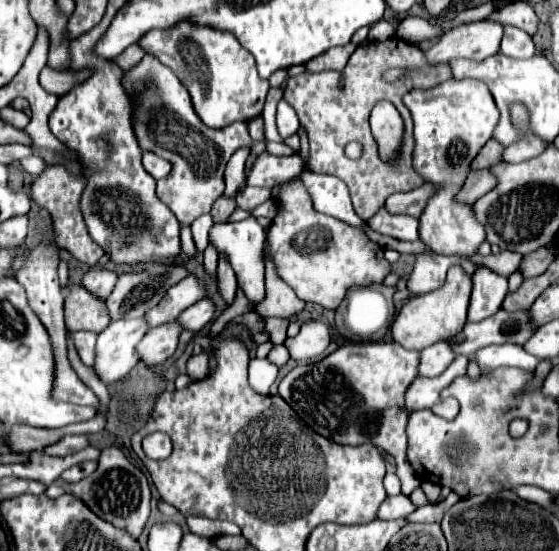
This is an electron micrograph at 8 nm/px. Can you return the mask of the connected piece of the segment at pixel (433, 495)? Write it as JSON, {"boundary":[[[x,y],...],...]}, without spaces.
{"boundary":[[[423,481],[421,489],[425,491],[425,495],[427,495],[431,505],[439,505],[441,503],[441,487],[439,485],[435,485],[432,481]]]}

